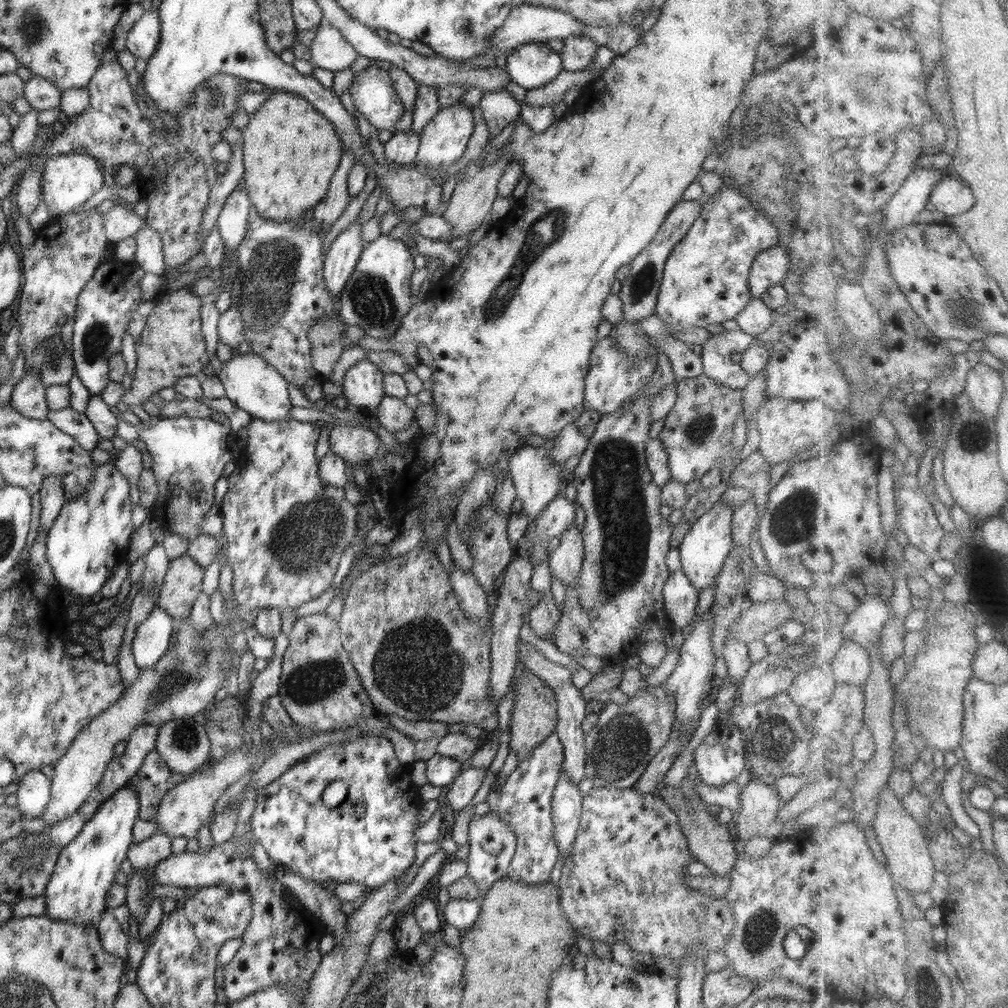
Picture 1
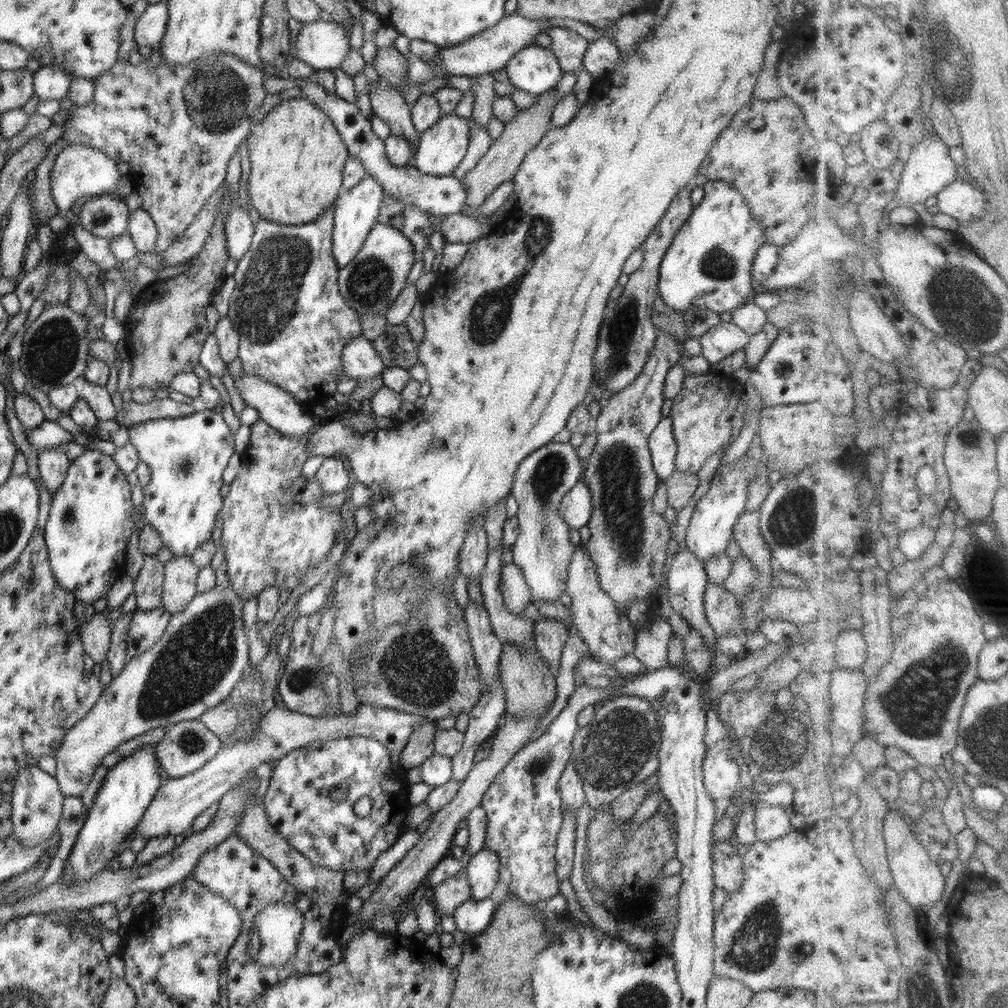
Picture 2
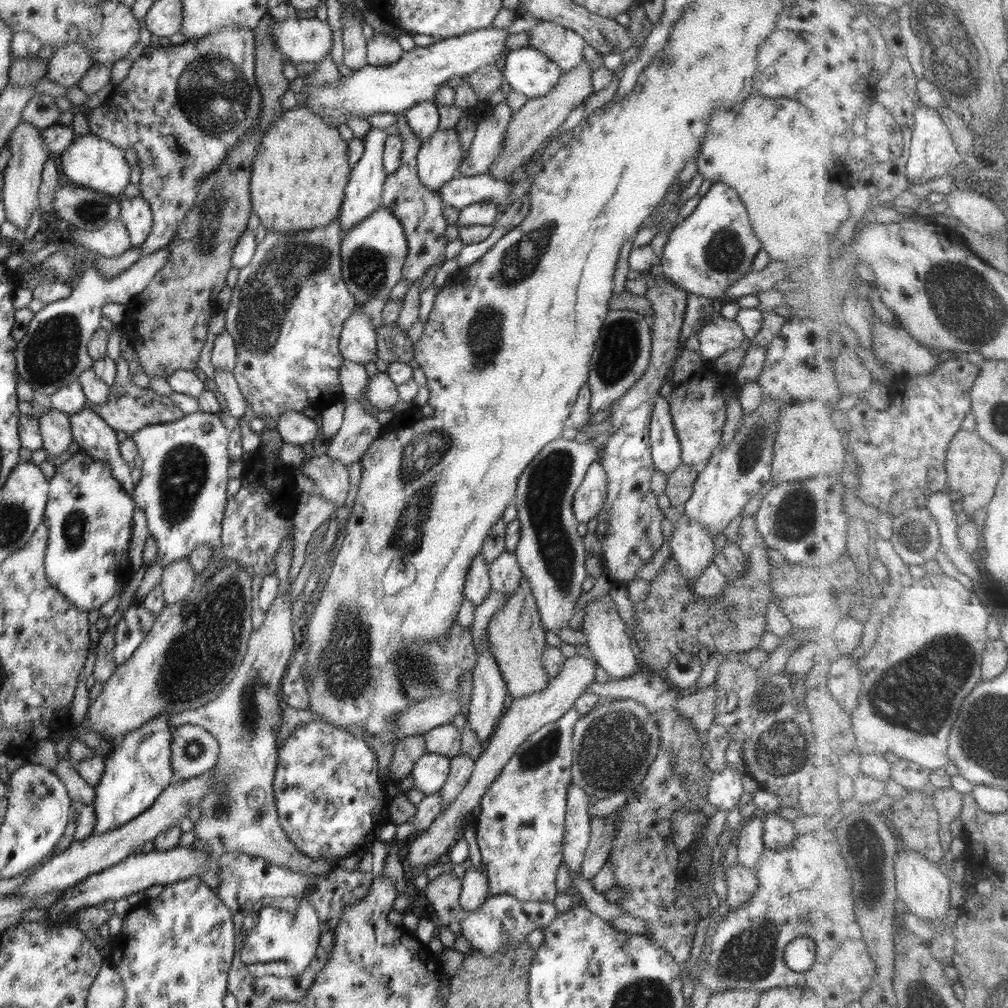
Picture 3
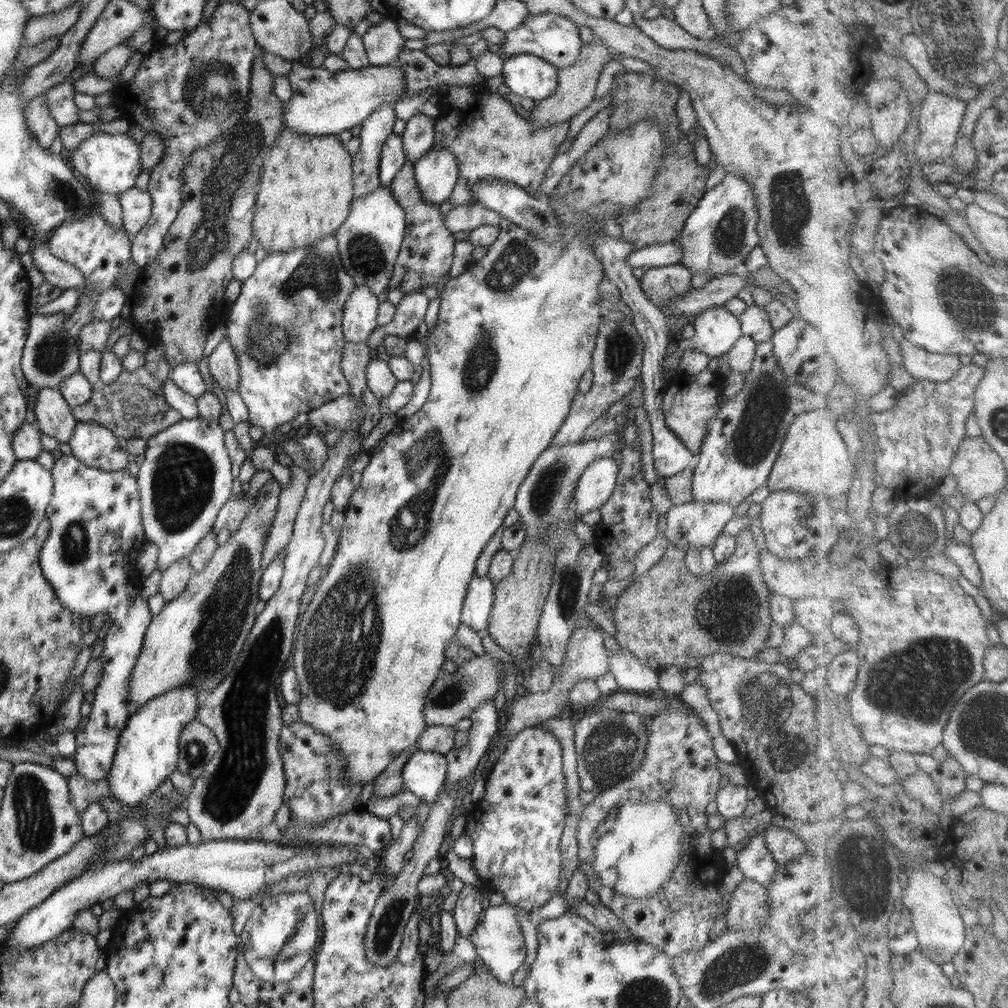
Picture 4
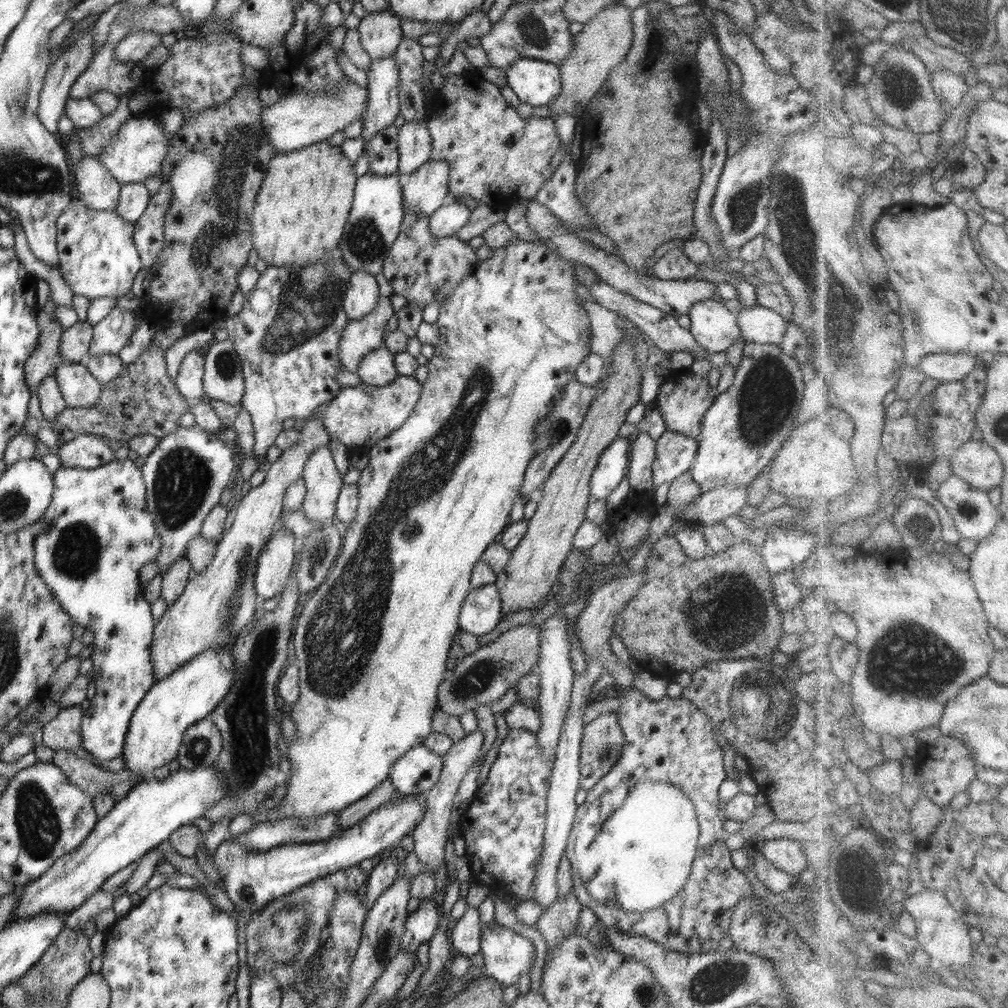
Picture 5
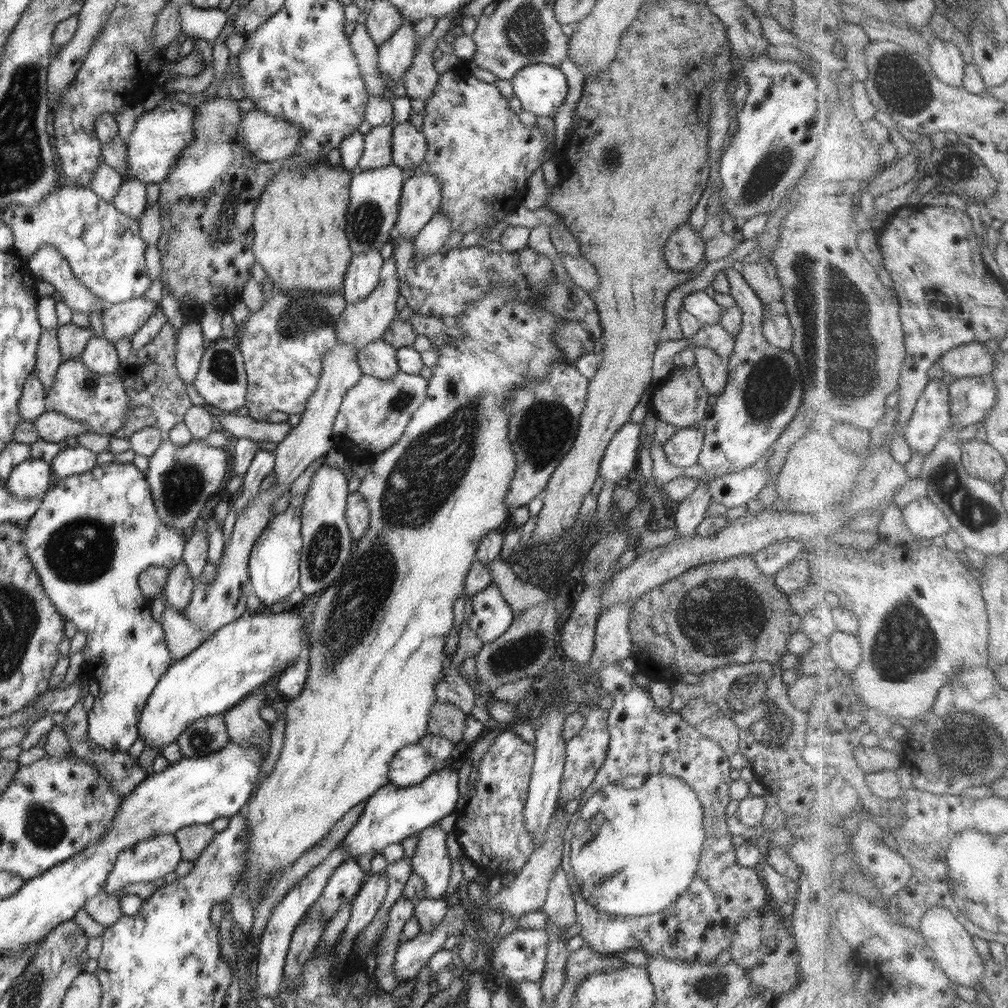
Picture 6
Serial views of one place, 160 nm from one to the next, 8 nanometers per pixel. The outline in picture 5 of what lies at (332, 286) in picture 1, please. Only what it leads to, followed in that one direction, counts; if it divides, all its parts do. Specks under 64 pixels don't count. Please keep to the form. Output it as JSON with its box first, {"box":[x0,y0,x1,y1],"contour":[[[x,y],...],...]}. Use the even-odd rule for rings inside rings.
{"box":[354,55,400,177],"contour":[[[394,55],[392,57],[380,58],[372,60],[370,70],[368,70],[368,108],[364,112],[361,120],[364,125],[362,126],[361,138],[365,143],[365,151],[362,156],[354,163],[354,170],[357,177],[362,177],[366,173],[370,173],[370,157],[368,151],[366,151],[366,144],[369,144],[373,140],[374,136],[381,130],[388,128],[388,126],[394,125],[394,122],[398,116],[400,116],[400,102],[398,94],[398,84],[400,84],[400,73],[398,73],[398,65],[396,65],[396,59]]]}

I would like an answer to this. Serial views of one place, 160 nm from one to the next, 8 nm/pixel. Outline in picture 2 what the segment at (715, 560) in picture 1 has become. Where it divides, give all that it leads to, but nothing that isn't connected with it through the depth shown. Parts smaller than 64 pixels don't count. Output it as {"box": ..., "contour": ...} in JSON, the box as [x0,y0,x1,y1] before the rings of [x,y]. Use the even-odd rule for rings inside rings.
{"box":[686,454,761,562],"contour":[[[746,454],[737,458],[732,464],[718,469],[714,475],[712,485],[704,496],[699,496],[695,504],[691,521],[686,532],[686,547],[694,553],[698,561],[708,562],[712,557],[722,554],[733,538],[733,529],[740,514],[745,510],[747,503],[747,486],[754,475],[761,469]]]}

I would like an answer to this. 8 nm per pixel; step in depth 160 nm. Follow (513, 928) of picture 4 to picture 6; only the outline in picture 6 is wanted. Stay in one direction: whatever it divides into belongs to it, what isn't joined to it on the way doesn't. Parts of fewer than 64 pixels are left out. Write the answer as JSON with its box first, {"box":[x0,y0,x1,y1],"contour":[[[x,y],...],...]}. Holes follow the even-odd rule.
{"box":[489,929,548,985],"contour":[[[516,929],[504,936],[494,950],[489,954],[489,970],[504,984],[517,985],[522,981],[538,983],[546,966],[548,952],[548,935],[544,929]]]}

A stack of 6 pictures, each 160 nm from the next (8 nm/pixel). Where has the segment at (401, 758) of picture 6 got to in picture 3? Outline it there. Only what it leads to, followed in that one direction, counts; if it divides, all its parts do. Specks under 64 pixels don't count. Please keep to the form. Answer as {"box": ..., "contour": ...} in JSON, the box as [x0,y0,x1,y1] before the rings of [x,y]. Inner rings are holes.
{"box":[410,752,451,796],"contour":[[[427,752],[420,756],[410,774],[414,779],[414,787],[421,790],[425,796],[439,792],[446,782],[450,761],[451,759],[441,754]]]}

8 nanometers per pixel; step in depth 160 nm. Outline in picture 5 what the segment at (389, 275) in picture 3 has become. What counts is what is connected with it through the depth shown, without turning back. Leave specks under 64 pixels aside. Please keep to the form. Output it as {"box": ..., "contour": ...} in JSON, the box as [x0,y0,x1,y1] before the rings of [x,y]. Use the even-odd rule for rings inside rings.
{"box":[338,173,404,277],"contour":[[[366,173],[357,177],[351,211],[338,243],[338,252],[351,271],[369,272],[375,277],[383,270],[384,259],[398,238],[403,223],[403,181],[404,177],[399,173],[390,176]]]}

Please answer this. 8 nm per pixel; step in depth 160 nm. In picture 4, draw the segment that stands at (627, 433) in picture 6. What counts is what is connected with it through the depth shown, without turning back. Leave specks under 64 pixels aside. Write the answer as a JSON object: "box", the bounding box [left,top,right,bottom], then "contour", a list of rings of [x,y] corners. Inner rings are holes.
{"box":[573,457,618,517],"contour":[[[613,457],[595,460],[579,476],[573,492],[576,517],[600,508],[614,492],[618,476],[618,460]]]}

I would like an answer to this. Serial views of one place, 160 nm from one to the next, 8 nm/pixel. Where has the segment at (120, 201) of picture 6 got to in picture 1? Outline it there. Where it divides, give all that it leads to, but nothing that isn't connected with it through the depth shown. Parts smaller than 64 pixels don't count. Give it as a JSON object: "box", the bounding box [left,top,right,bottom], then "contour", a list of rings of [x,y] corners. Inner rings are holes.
{"box":[134,226,168,276],"contour":[[[145,226],[134,236],[137,249],[134,263],[145,272],[164,276],[168,269],[165,263],[161,236],[152,227]]]}

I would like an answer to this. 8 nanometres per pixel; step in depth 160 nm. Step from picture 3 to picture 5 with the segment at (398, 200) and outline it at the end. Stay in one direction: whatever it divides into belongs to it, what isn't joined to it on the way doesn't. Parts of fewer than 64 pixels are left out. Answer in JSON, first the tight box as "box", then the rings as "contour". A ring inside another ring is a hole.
{"box":[383,208,480,308],"contour":[[[405,208],[400,234],[383,262],[383,274],[393,288],[393,294],[406,297],[423,308],[433,300],[440,304],[480,262],[475,255],[476,249],[468,246],[466,241],[456,235],[434,236],[429,224],[429,217]]]}

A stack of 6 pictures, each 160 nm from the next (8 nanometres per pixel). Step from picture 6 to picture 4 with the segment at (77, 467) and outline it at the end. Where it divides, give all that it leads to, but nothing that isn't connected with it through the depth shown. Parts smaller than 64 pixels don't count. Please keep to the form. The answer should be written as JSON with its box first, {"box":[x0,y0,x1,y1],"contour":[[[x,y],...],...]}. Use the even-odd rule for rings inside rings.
{"box":[67,421,130,472],"contour":[[[92,421],[77,423],[67,443],[72,448],[72,454],[92,468],[116,472],[130,465],[126,452],[118,445],[118,437],[101,424]]]}

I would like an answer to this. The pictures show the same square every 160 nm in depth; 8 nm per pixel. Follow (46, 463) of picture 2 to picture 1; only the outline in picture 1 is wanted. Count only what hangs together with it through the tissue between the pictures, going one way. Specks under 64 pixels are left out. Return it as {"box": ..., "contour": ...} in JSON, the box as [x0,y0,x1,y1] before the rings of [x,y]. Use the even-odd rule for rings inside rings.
{"box":[39,475,67,534],"contour":[[[56,475],[45,478],[39,493],[42,506],[40,529],[46,534],[50,531],[50,527],[52,527],[56,518],[58,518],[60,510],[66,504],[67,497],[65,496],[62,481]]]}

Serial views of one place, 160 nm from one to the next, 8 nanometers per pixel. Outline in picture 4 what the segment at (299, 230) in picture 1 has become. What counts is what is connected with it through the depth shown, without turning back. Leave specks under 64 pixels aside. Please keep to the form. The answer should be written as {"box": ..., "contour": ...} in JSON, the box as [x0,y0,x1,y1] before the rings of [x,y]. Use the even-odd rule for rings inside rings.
{"box":[225,235,356,441],"contour":[[[334,235],[323,236],[320,240],[315,240],[308,246],[302,248],[290,249],[287,251],[266,252],[262,261],[257,262],[254,274],[248,280],[241,283],[241,291],[238,298],[232,303],[228,304],[228,314],[226,316],[226,334],[225,338],[231,342],[231,345],[236,351],[236,356],[239,362],[239,379],[237,391],[241,394],[243,401],[249,410],[249,422],[252,425],[261,426],[264,431],[264,438],[266,433],[271,433],[271,439],[278,439],[284,441],[288,439],[288,435],[272,435],[272,431],[276,430],[281,424],[292,421],[298,414],[306,412],[307,414],[318,408],[320,405],[326,404],[332,400],[336,400],[339,396],[349,394],[349,382],[344,376],[341,369],[342,349],[346,343],[343,335],[342,322],[343,310],[346,299],[351,295],[351,292],[356,288],[354,279],[344,270],[337,245],[337,238]]]}

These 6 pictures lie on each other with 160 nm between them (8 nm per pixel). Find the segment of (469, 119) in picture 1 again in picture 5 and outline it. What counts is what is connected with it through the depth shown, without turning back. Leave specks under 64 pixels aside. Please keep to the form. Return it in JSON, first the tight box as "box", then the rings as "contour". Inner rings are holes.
{"box":[402,161,449,217],"contour":[[[426,161],[402,183],[403,204],[406,209],[429,217],[436,212],[449,194],[449,164],[446,161]]]}

